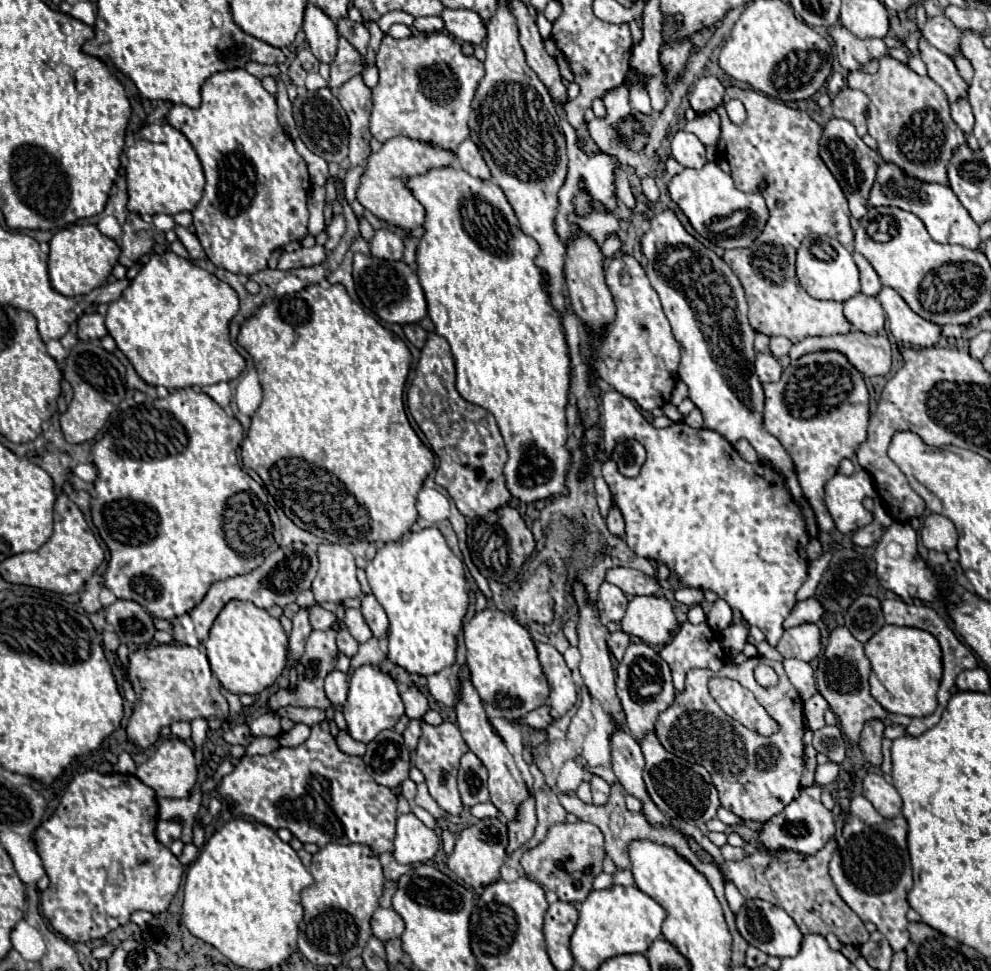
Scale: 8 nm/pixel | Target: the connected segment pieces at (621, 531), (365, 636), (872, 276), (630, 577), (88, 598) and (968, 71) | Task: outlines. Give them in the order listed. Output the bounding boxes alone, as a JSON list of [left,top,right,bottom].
[[607,508,625,538],[343,608,373,642],[853,252,883,296],[605,566,661,596],[79,582,103,612],[953,52,973,84]]

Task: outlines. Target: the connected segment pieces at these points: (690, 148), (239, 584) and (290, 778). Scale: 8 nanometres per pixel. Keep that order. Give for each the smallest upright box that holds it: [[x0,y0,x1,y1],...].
[[671,130,707,168],[171,542,317,646],[217,722,397,856]]

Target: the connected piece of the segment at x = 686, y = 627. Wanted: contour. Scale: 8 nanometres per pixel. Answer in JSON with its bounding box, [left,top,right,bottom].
[659,622,727,692]

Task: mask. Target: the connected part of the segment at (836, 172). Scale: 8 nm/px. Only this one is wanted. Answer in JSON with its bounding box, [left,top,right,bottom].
[821,118,879,218]

